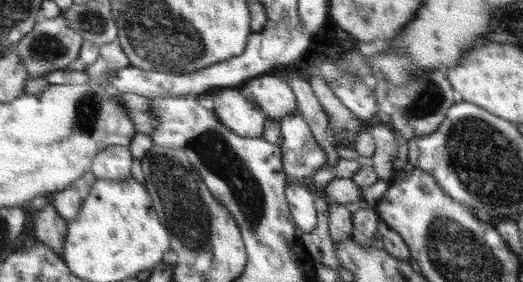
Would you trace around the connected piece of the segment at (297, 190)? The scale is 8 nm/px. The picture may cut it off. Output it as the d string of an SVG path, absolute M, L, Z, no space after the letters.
M287 178L286 199L295 224L303 233L312 233L317 224L317 213L312 193L302 182Z

